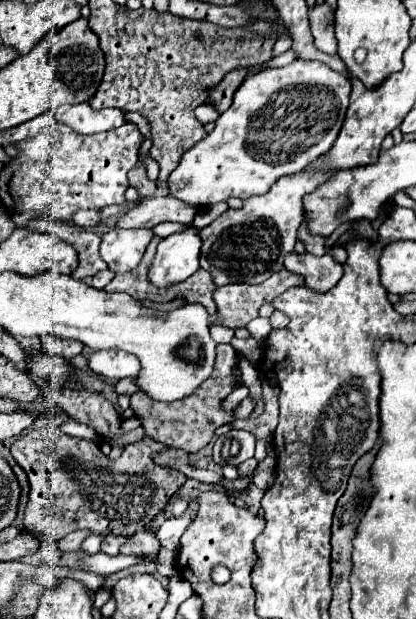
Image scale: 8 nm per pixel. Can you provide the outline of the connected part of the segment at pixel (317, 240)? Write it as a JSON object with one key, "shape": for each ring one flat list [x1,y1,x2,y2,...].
{"shape":[[299,227,298,239,305,245,306,251,316,256,322,256,327,253,325,247,326,237,312,236,306,233,306,227]]}

